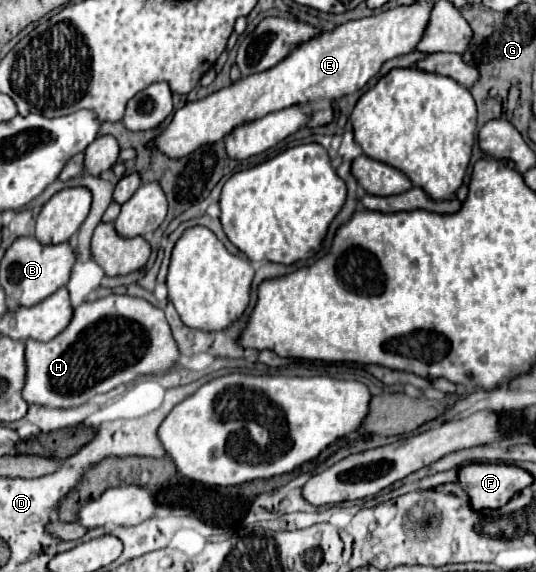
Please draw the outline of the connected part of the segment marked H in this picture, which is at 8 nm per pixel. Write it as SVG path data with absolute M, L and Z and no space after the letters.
M108 295L74 307L68 327L50 341L26 339L26 383L22 397L32 405L76 407L140 375L168 373L178 361L178 345L164 311L140 297Z

